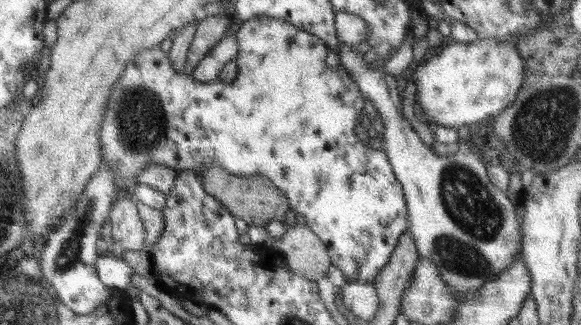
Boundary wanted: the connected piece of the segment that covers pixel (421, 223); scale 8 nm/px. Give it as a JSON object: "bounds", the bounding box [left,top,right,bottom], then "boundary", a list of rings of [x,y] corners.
{"bounds":[336,41,522,297],"boundary":[[[339,41],[336,51],[341,65],[348,71],[364,99],[369,99],[375,106],[377,118],[383,122],[385,151],[395,177],[402,185],[408,214],[408,231],[415,241],[418,254],[435,265],[437,275],[445,281],[445,285],[449,285],[453,295],[466,297],[474,293],[483,284],[497,278],[511,262],[515,262],[515,256],[519,248],[522,248],[522,233],[518,229],[521,223],[517,216],[517,206],[507,198],[505,191],[491,183],[487,175],[488,164],[471,151],[468,143],[471,133],[467,133],[468,126],[463,126],[459,130],[457,153],[449,156],[435,154],[431,147],[421,140],[403,115],[402,99],[397,89],[402,80],[387,75],[376,65],[377,63],[359,53],[355,46],[345,45]]]}

